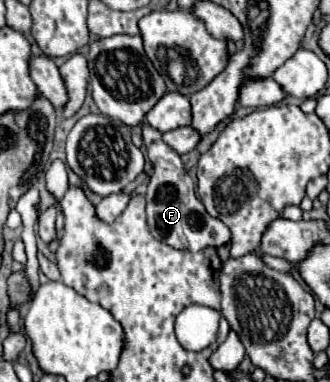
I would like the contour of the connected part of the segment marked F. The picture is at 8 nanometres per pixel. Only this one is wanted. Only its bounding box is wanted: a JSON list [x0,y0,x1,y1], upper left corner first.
[143,125,231,251]

